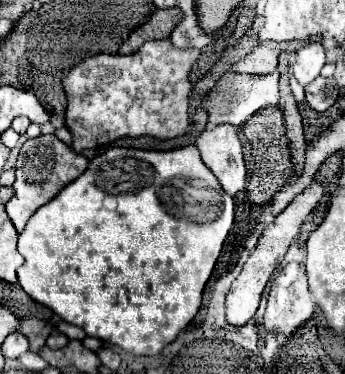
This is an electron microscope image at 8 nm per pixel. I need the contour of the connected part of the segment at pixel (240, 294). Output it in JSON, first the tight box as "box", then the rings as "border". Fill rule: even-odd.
{"box":[226,182,324,326],"border":[[[318,182],[310,184],[310,188],[306,188],[300,196],[296,196],[290,202],[290,206],[284,212],[280,212],[274,218],[272,224],[268,224],[264,228],[264,232],[262,232],[262,236],[260,236],[260,240],[256,244],[256,250],[250,254],[250,258],[246,260],[240,276],[234,280],[232,288],[226,294],[226,322],[228,324],[232,324],[232,326],[244,326],[256,314],[258,304],[260,304],[260,296],[262,296],[262,290],[264,290],[268,278],[272,276],[274,268],[282,262],[282,258],[284,258],[288,246],[292,244],[292,240],[298,236],[304,218],[318,206],[318,202],[322,200],[322,196],[324,196],[324,186],[318,184]]]}

